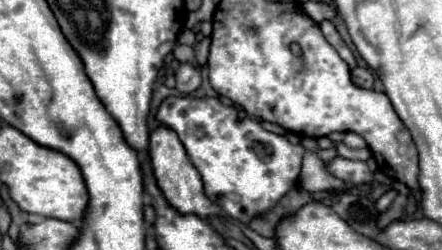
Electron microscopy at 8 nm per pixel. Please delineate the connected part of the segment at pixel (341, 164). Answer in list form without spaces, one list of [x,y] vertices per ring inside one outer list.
[[[335,157],[331,159],[329,163],[325,163],[325,169],[335,175],[337,179],[343,179],[343,181],[349,181],[349,183],[371,183],[373,175],[367,167],[365,161],[351,161],[351,159],[345,159],[345,157]]]

